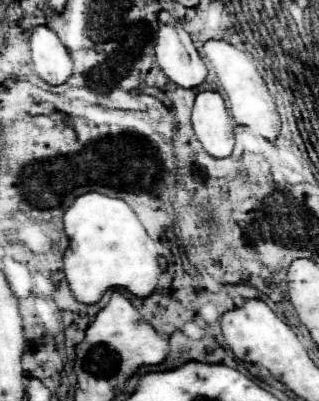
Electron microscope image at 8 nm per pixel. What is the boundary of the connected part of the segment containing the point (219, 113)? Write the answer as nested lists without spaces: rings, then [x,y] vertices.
[[[199,92],[191,120],[199,142],[213,158],[227,158],[233,152],[233,118],[219,92]]]

